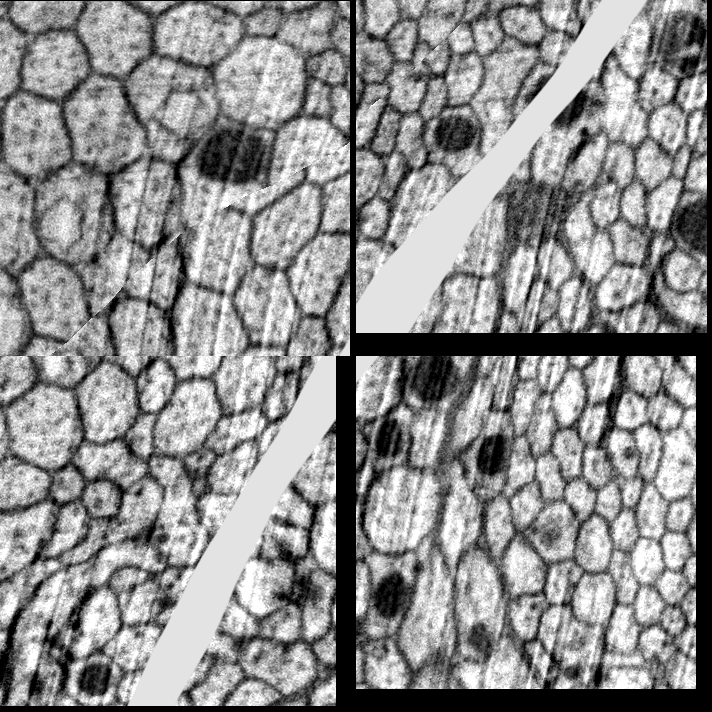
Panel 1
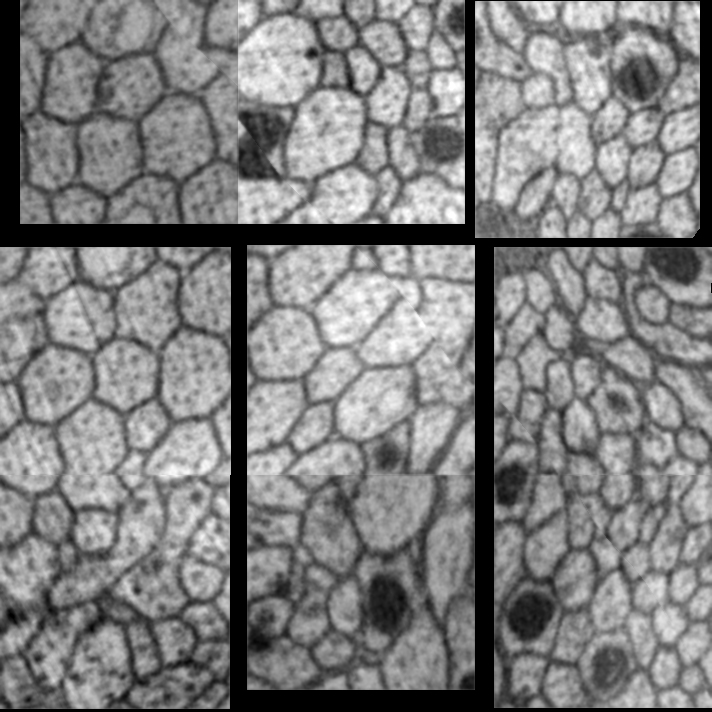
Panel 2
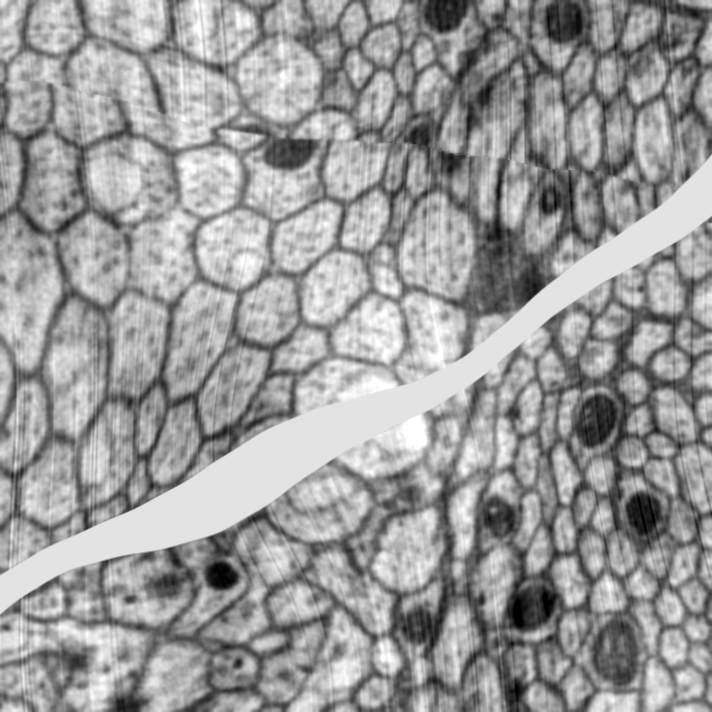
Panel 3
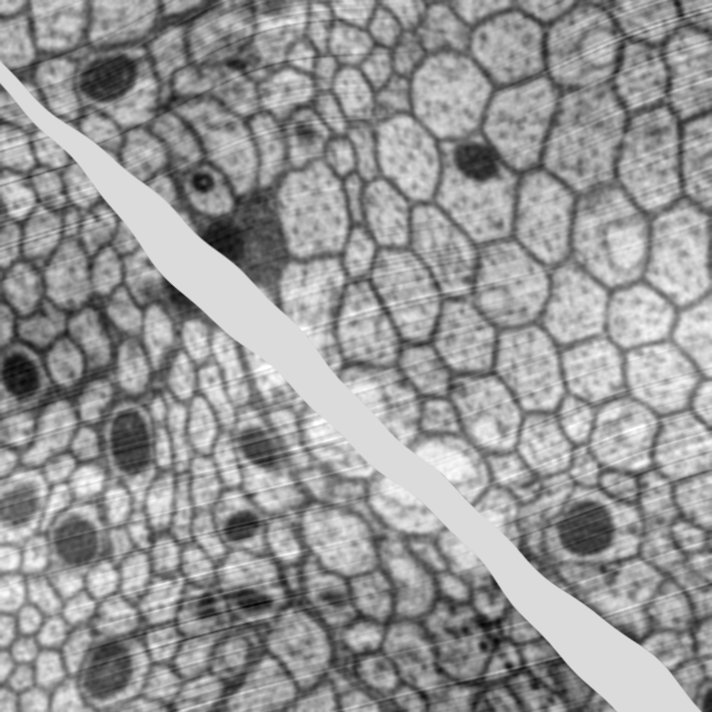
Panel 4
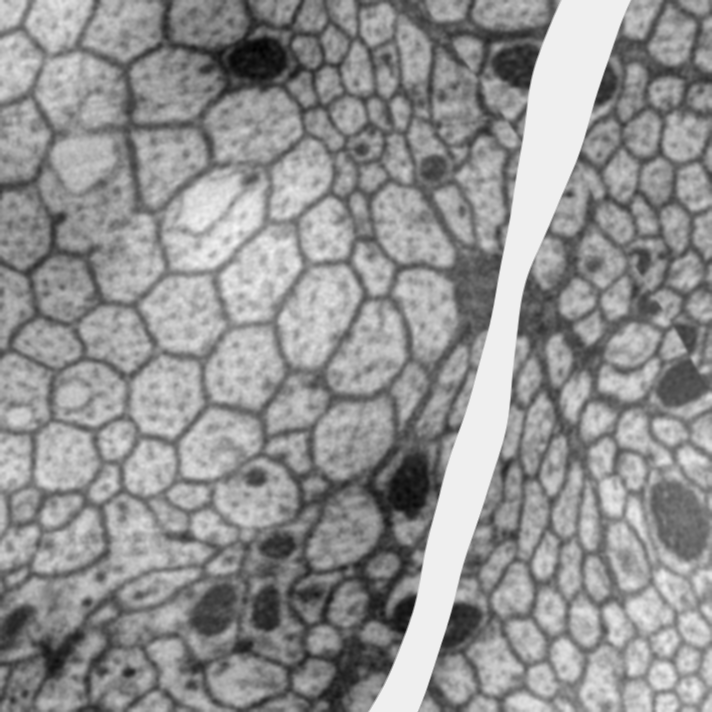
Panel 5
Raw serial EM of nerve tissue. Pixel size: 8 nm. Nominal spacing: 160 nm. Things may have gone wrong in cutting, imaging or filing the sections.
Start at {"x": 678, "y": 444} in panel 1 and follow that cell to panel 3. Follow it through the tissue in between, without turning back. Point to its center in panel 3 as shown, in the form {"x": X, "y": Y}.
{"x": 682, "y": 527}

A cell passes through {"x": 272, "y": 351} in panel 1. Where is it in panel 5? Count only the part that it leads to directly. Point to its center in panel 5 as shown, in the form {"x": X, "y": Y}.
{"x": 222, "y": 428}

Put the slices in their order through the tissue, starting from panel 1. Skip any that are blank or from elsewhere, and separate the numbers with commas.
1, 2, 3, 4, 5

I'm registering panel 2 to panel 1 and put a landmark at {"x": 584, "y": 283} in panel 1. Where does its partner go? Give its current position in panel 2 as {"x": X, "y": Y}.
{"x": 571, "y": 305}

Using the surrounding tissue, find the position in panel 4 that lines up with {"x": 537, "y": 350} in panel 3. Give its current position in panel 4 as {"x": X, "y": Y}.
{"x": 187, "y": 343}

